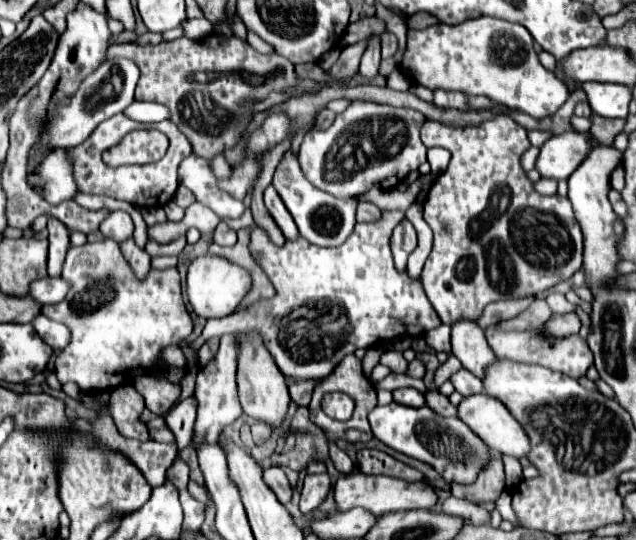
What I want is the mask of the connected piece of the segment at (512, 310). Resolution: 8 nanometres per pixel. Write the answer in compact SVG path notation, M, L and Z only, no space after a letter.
M529 297L529 299L513 299L513 301L511 299L507 299L507 301L495 301L495 303L491 303L491 305L485 307L485 311L477 319L477 323L485 329L491 323L513 319L515 315L523 313L533 301L535 301L535 297Z

